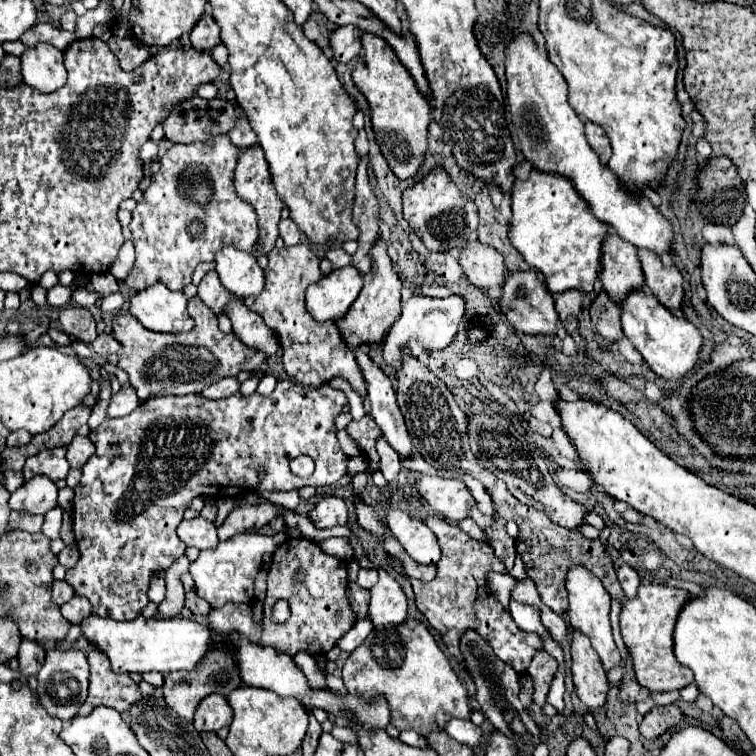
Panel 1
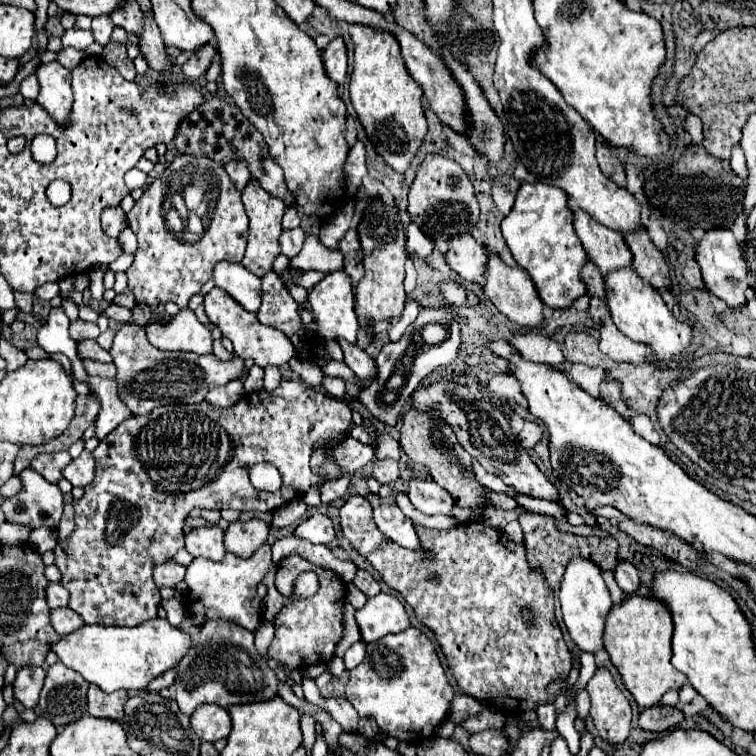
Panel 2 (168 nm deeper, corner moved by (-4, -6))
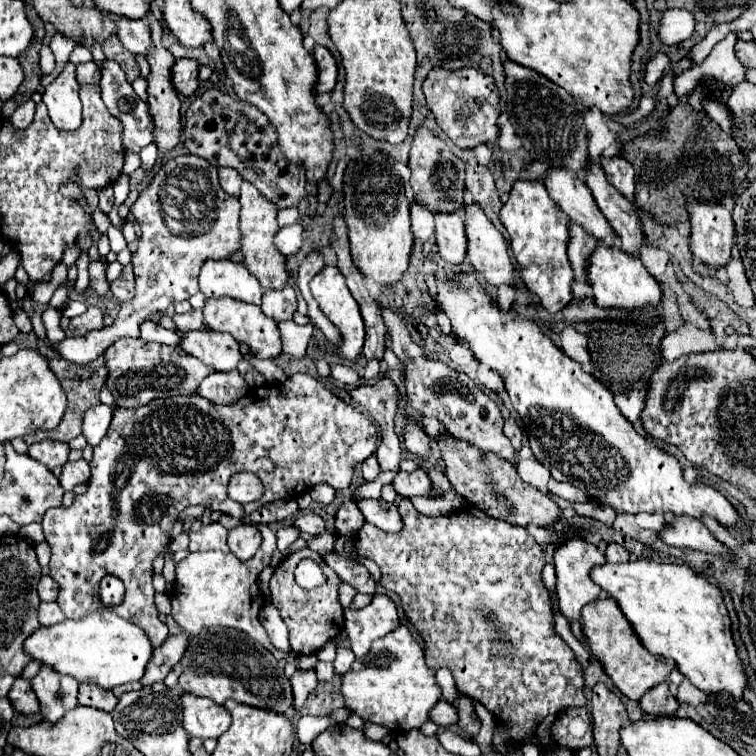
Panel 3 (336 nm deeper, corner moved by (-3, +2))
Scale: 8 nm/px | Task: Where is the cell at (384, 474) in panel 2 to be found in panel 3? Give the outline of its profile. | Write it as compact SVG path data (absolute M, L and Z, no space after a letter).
M375 455L367 457L365 463L363 463L363 479L365 479L365 481L373 481L379 473L381 473L381 467L379 467L377 457L375 457Z

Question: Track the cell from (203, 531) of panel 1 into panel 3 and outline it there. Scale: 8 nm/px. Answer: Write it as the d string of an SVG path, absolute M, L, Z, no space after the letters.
M207 523L199 531L189 533L189 551L209 551L209 549L219 549L219 551L229 551L227 547L227 529L219 523Z

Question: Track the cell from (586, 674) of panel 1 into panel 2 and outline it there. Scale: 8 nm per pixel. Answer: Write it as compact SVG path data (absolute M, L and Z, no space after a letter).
M598 667L594 677L588 681L586 691L592 699L590 717L602 741L606 741L608 745L624 743L630 733L632 711L624 693L616 687L610 671Z

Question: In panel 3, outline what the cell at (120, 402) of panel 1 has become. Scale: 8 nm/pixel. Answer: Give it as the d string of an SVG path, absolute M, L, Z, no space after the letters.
M99 403L95 407L91 407L85 417L83 417L83 435L87 437L87 443L89 445L97 445L107 429L109 429L109 423L113 419L113 413L115 413L115 405L105 405L105 403Z

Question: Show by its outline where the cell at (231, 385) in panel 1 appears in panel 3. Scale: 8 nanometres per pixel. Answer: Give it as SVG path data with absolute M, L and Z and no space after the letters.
M225 371L225 373L211 373L203 379L199 385L197 393L209 399L211 403L221 403L221 405L231 405L237 403L247 393L247 383L239 375L239 371Z

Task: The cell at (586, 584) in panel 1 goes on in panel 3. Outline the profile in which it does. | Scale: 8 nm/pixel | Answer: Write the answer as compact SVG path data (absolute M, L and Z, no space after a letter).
M569 539L567 543L559 545L555 551L555 571L557 571L557 597L559 597L559 609L569 621L581 621L581 609L595 601L601 593L601 587L595 587L591 581L591 569L605 563L605 555L599 553L599 549L585 541L585 539Z

